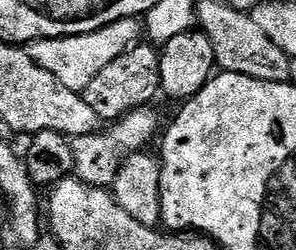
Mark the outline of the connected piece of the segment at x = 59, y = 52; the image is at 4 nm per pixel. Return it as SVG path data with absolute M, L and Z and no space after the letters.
M138 18L122 19L93 33L66 35L60 39L36 39L30 44L29 54L33 62L49 69L49 73L53 73L53 77L57 77L61 85L82 93L89 81L93 81L93 77L97 77L97 73L101 73L101 69L109 65L109 61L121 57L121 53L125 53L144 38L143 27L139 23L142 22Z

